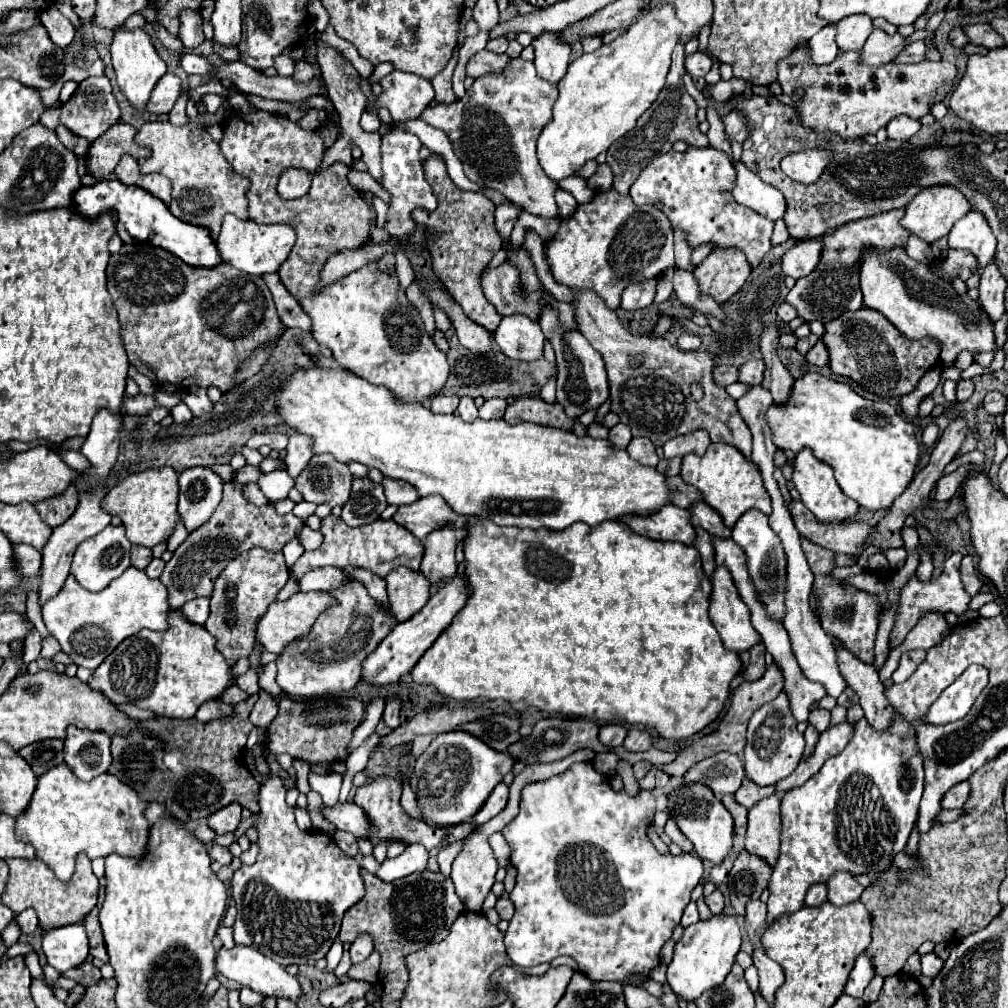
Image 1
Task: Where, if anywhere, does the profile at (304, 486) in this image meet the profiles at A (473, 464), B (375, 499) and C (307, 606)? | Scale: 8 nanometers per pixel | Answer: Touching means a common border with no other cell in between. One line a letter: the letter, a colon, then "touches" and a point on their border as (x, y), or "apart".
A: touches (332, 457)
B: touches (349, 493)
C: apart

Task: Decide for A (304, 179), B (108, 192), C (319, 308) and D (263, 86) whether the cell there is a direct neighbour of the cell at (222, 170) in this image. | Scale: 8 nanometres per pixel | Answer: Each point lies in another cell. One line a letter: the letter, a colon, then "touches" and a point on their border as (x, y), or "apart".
A: apart
B: touches (191, 223)
C: touches (240, 175)
D: apart

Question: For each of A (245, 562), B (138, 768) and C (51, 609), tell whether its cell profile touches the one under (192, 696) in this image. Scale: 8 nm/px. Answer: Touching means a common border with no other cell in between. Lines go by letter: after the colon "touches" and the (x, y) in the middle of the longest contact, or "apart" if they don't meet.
A: touches (216, 646)
B: touches (175, 718)
C: touches (137, 633)

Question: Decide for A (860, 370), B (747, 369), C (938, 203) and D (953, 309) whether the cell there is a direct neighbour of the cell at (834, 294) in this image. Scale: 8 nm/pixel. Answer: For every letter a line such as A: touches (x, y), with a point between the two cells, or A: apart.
A: touches (843, 313)
B: apart
C: touches (901, 225)
D: touches (860, 266)

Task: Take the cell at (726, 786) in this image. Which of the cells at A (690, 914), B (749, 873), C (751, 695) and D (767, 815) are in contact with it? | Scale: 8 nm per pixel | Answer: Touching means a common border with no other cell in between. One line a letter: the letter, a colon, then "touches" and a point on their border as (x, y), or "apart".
A: apart
B: apart
C: touches (709, 757)
D: apart

